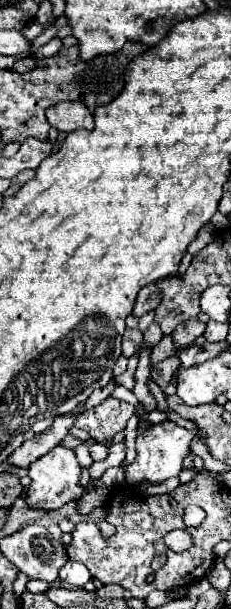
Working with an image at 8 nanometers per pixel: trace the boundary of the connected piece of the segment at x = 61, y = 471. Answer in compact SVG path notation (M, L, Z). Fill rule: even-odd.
M57 445L53 451L49 451L47 455L43 455L41 459L37 459L37 461L29 467L31 485L29 485L29 489L27 489L25 503L27 503L31 509L53 511L53 509L59 509L61 505L65 505L65 503L69 503L69 501L77 501L77 499L85 493L85 491L79 487L79 475L81 475L81 467L79 467L79 461L77 461L77 457L75 457L75 451Z

